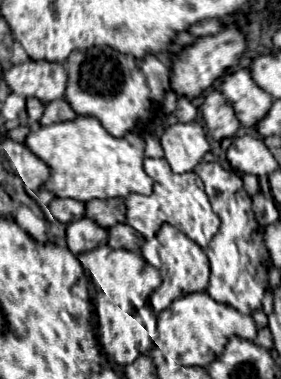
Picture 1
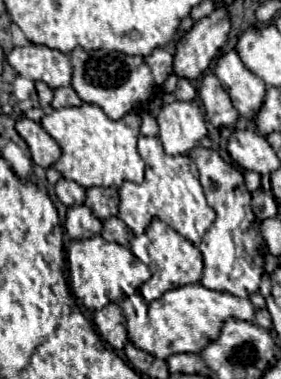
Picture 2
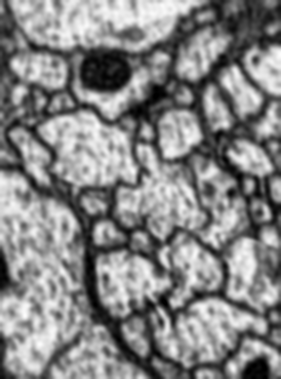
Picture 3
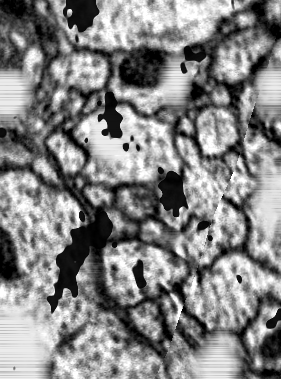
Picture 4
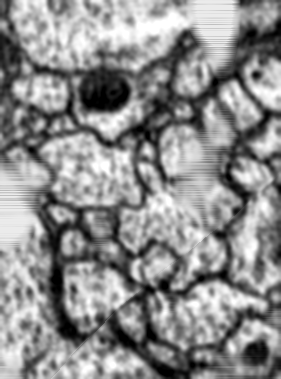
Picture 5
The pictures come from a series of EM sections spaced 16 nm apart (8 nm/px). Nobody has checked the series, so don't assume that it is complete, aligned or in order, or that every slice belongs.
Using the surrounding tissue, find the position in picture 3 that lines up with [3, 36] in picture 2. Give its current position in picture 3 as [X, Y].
[4, 39]

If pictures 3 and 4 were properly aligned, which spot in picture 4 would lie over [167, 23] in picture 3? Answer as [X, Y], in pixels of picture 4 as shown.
[208, 25]

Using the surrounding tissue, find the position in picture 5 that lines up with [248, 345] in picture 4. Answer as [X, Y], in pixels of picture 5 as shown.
[229, 354]

